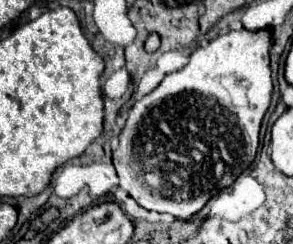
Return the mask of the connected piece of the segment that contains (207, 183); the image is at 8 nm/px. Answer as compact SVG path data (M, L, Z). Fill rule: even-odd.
M246 29L226 31L216 39L212 39L206 47L198 47L190 55L186 67L166 75L164 81L152 93L144 95L132 105L126 119L126 127L120 133L120 145L114 151L112 161L116 167L116 175L120 179L120 187L140 207L148 211L168 213L174 215L176 219L190 219L208 203L212 195L230 187L236 181L236 177L250 167L258 151L260 123L264 113L268 111L272 97L272 71L270 71L270 55L268 55L270 45L272 45L272 37L266 29L256 33L250 33ZM180 143L186 143L188 155L192 157L188 165L172 165L172 161L166 159L166 153L174 145L178 147ZM152 155L164 157L158 163L164 183L152 181L150 185L148 181L148 171L156 169L156 165L152 165Z

